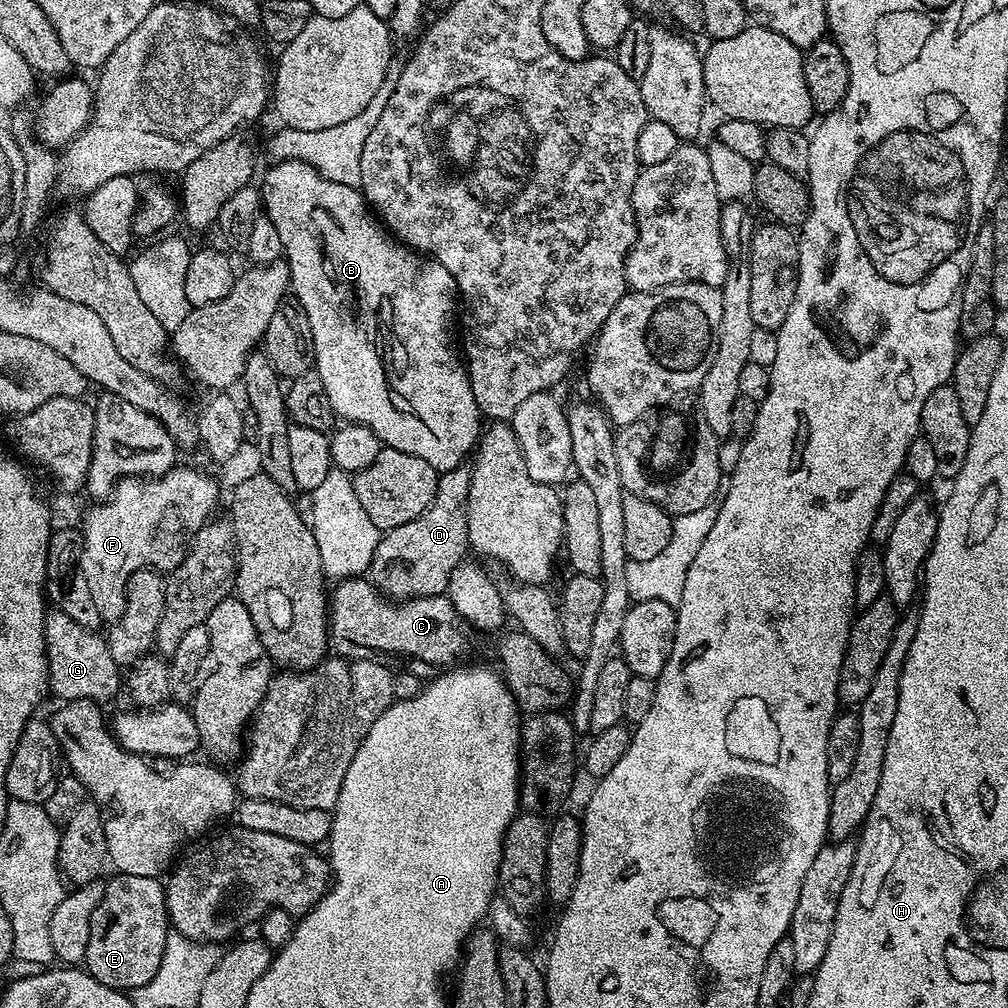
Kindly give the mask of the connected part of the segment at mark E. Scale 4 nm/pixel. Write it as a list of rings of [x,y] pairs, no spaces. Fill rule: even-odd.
[[[116,874],[105,883],[104,893],[90,918],[90,942],[86,942],[86,954],[82,964],[95,980],[111,988],[132,990],[150,982],[162,962],[166,950],[166,938],[170,931],[166,888],[155,876]]]

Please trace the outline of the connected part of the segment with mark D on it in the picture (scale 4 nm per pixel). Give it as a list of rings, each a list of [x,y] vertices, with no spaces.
[[[468,466],[451,468],[449,472],[439,473],[440,481],[434,502],[418,518],[402,522],[402,526],[387,529],[381,535],[374,550],[372,564],[367,575],[372,584],[385,597],[396,602],[413,600],[415,596],[443,596],[449,591],[452,575],[458,565],[465,563],[464,556],[470,552],[467,530],[467,492],[470,490],[472,469]]]

